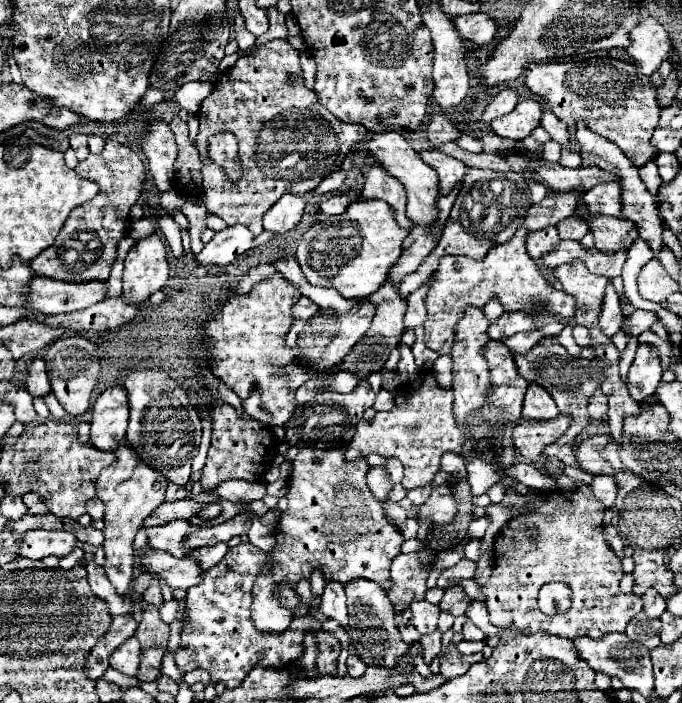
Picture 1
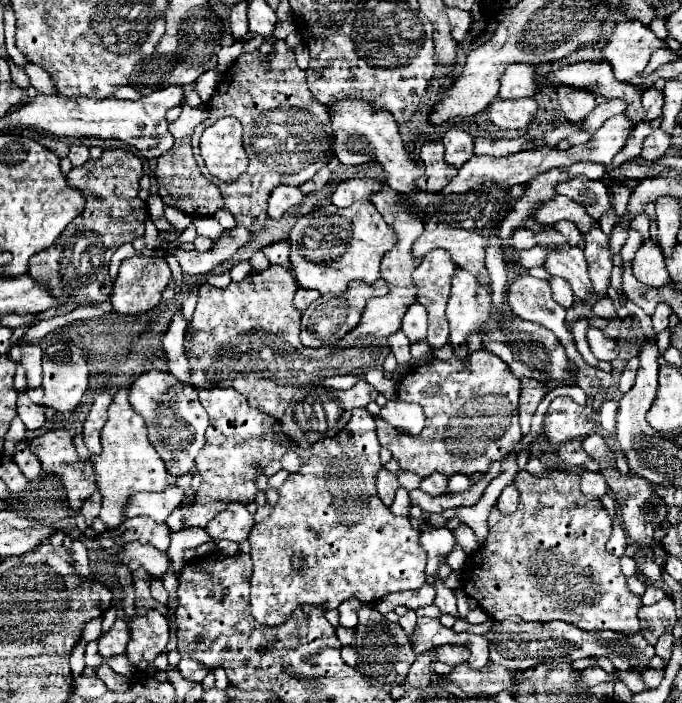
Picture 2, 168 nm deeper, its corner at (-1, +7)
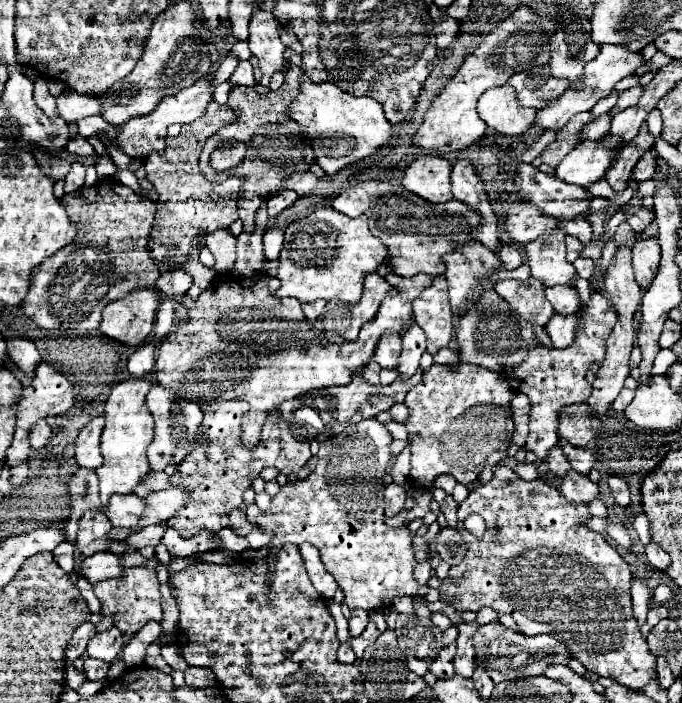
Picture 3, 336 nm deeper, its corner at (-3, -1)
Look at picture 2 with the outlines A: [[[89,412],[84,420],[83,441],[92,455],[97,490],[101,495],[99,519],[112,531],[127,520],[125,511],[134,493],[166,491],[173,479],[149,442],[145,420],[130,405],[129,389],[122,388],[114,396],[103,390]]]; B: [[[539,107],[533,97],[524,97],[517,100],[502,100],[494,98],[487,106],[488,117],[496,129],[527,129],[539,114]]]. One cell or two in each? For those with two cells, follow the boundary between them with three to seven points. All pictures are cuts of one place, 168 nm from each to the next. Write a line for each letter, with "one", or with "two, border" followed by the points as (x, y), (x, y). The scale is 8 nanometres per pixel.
A: two, border (113, 396), (108, 408), (107, 419), (101, 427), (101, 451), (92, 455)
B: one

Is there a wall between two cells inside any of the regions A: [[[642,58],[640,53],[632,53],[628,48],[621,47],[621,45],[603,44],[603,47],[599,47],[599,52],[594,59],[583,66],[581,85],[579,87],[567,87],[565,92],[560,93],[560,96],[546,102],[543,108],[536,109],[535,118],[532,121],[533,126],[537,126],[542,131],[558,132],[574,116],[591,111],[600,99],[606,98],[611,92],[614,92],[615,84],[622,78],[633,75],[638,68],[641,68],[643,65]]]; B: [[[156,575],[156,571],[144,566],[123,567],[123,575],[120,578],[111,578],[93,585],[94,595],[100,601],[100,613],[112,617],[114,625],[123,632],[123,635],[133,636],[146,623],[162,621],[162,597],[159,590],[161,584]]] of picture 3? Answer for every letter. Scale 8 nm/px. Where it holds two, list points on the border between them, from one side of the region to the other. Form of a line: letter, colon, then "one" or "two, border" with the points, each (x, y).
A: one
B: one

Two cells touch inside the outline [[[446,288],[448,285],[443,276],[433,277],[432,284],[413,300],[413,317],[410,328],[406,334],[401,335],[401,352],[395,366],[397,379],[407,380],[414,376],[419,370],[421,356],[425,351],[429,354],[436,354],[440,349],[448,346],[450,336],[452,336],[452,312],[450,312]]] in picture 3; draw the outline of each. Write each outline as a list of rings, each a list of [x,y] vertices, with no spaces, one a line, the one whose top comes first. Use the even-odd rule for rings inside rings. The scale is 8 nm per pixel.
[[[443,276],[433,277],[432,284],[412,303],[412,320],[424,331],[429,354],[447,347],[452,336],[452,312],[446,288]]]
[[[412,320],[406,334],[401,335],[401,352],[395,366],[397,379],[407,380],[416,374],[426,345],[424,331]]]

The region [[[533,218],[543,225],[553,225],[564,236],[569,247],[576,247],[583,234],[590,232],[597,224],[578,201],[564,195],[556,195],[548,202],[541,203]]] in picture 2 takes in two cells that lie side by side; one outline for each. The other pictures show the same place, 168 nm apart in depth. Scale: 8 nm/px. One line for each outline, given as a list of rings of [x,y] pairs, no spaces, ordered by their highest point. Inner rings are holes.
[[[556,195],[550,201],[541,203],[533,218],[543,225],[553,225],[560,220],[572,221],[582,235],[590,232],[597,224],[595,217],[590,216],[582,204],[564,195]]]
[[[560,220],[556,224],[553,224],[553,227],[556,228],[557,232],[560,232],[564,236],[566,243],[569,244],[569,247],[576,247],[580,242],[583,235],[579,232],[577,225],[574,222],[569,220]]]

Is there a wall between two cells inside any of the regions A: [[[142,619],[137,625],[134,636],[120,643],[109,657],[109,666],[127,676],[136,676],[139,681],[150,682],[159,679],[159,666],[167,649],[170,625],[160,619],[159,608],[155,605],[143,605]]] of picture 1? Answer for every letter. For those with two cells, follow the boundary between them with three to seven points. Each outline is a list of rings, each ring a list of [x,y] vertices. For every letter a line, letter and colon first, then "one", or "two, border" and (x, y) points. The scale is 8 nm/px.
A: two, border (134, 635), (140, 649), (136, 676)

